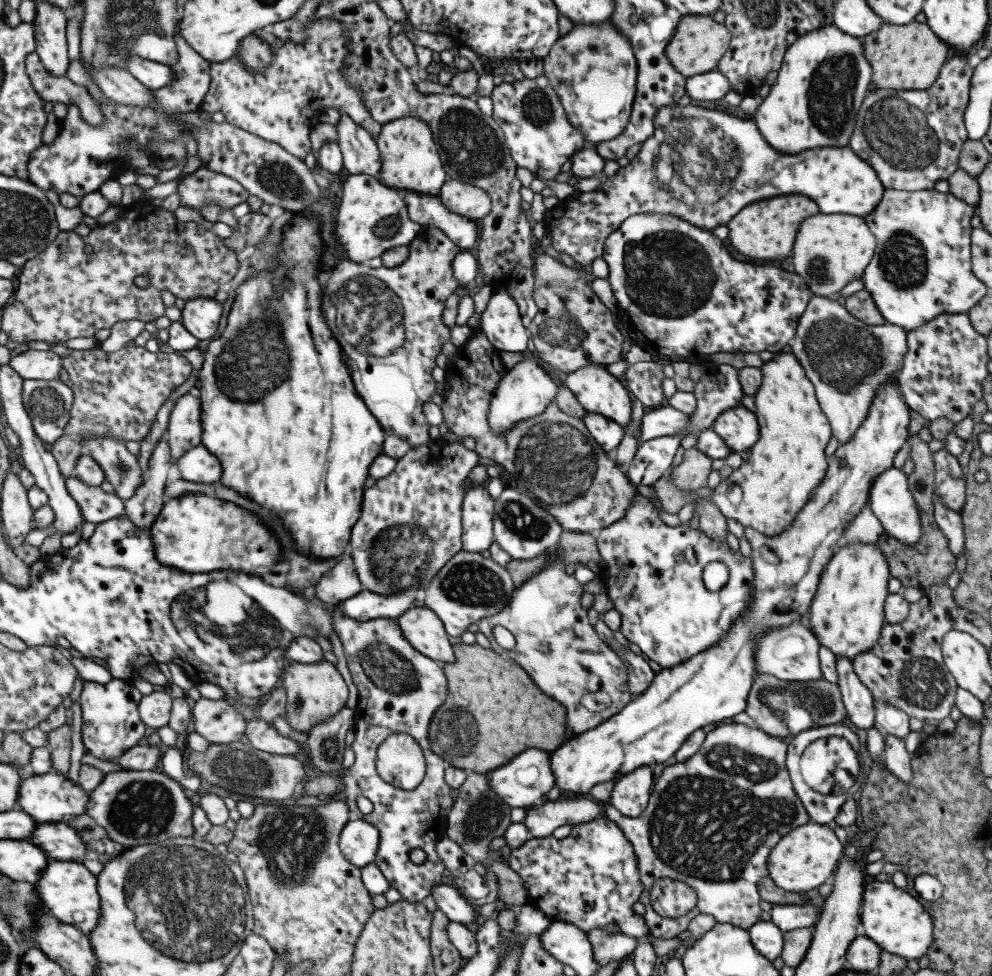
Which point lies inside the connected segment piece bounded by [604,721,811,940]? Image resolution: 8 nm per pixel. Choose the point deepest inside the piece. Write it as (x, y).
(693, 802)

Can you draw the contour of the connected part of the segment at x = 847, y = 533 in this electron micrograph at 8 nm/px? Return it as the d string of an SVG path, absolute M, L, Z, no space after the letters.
M863 505L857 515L850 518L850 523L843 529L841 538L836 542L834 550L852 542L874 544L883 532L878 518L871 512L870 506Z

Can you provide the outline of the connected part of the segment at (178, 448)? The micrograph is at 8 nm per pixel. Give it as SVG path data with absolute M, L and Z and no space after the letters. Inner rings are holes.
M190 393L180 396L169 413L166 441L173 462L183 453L200 444L201 422L200 402Z

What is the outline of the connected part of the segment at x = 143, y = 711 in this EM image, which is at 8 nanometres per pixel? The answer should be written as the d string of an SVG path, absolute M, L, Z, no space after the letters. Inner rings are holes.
M152 691L138 702L138 717L147 728L161 728L168 724L171 695L165 691Z

